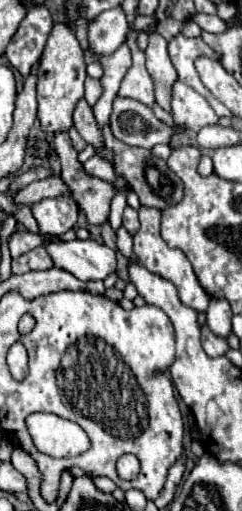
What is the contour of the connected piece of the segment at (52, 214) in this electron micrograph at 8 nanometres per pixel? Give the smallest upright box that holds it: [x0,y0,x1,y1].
[33,197,79,235]

